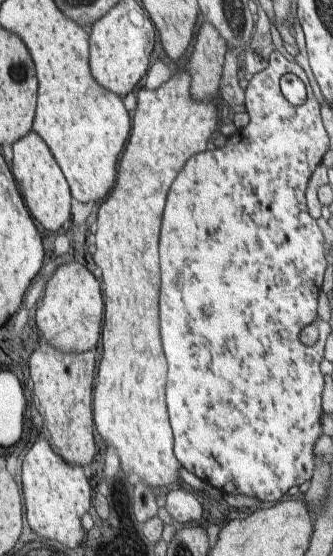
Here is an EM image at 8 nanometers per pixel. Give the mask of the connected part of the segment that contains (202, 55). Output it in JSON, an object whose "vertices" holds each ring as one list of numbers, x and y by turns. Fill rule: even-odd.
{"vertices":[[204,22,197,33,197,43,194,45,191,59,185,67,192,78,192,98,219,101,220,80,228,49,226,40,217,29]]}

